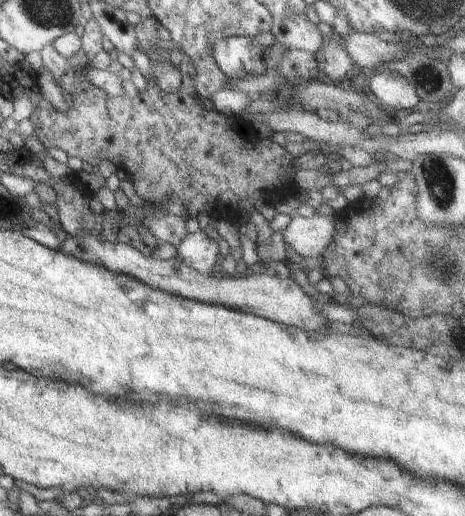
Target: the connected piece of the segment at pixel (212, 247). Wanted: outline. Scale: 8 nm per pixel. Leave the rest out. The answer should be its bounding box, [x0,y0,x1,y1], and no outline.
[174,230,221,273]

